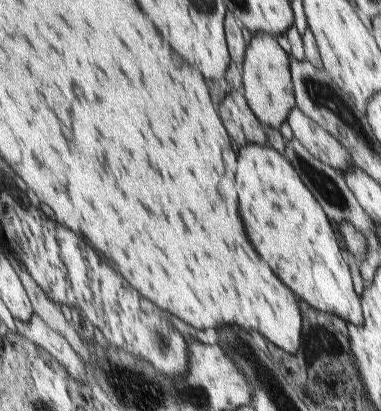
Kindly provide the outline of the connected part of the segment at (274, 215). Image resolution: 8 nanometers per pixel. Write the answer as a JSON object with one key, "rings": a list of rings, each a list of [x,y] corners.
{"rings":[[[246,144],[237,147],[240,169],[236,169],[236,189],[240,189],[240,217],[248,225],[252,245],[260,249],[260,257],[280,273],[284,285],[292,285],[292,293],[313,310],[335,315],[351,327],[362,323],[360,303],[352,291],[348,265],[336,245],[328,218],[288,160],[268,144]]]}

